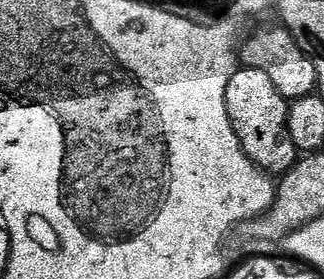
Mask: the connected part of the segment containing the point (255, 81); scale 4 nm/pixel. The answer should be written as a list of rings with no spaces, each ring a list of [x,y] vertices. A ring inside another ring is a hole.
[[[241,67],[231,79],[231,83],[227,83],[225,98],[227,115],[246,155],[264,173],[288,173],[299,160],[299,150],[291,137],[291,131],[288,130],[290,102],[286,101],[283,95],[279,95],[279,91],[275,91],[275,83],[271,83],[271,79],[263,75],[263,71]]]

